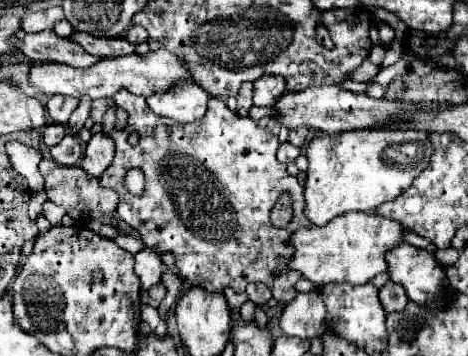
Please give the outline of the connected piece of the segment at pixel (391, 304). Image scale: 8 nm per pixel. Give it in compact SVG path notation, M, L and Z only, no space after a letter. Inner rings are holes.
M388 282L380 288L380 304L386 312L394 312L394 310L402 310L408 304L408 296L402 290L402 286Z

